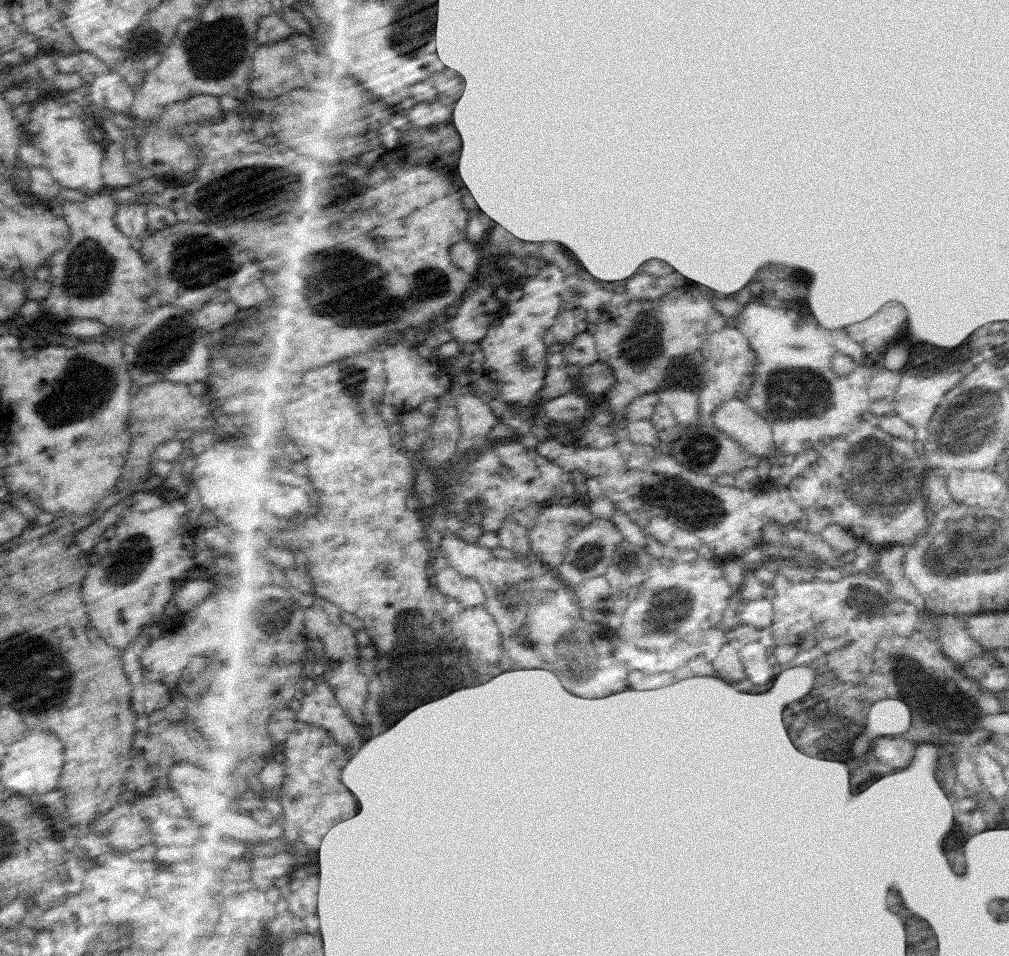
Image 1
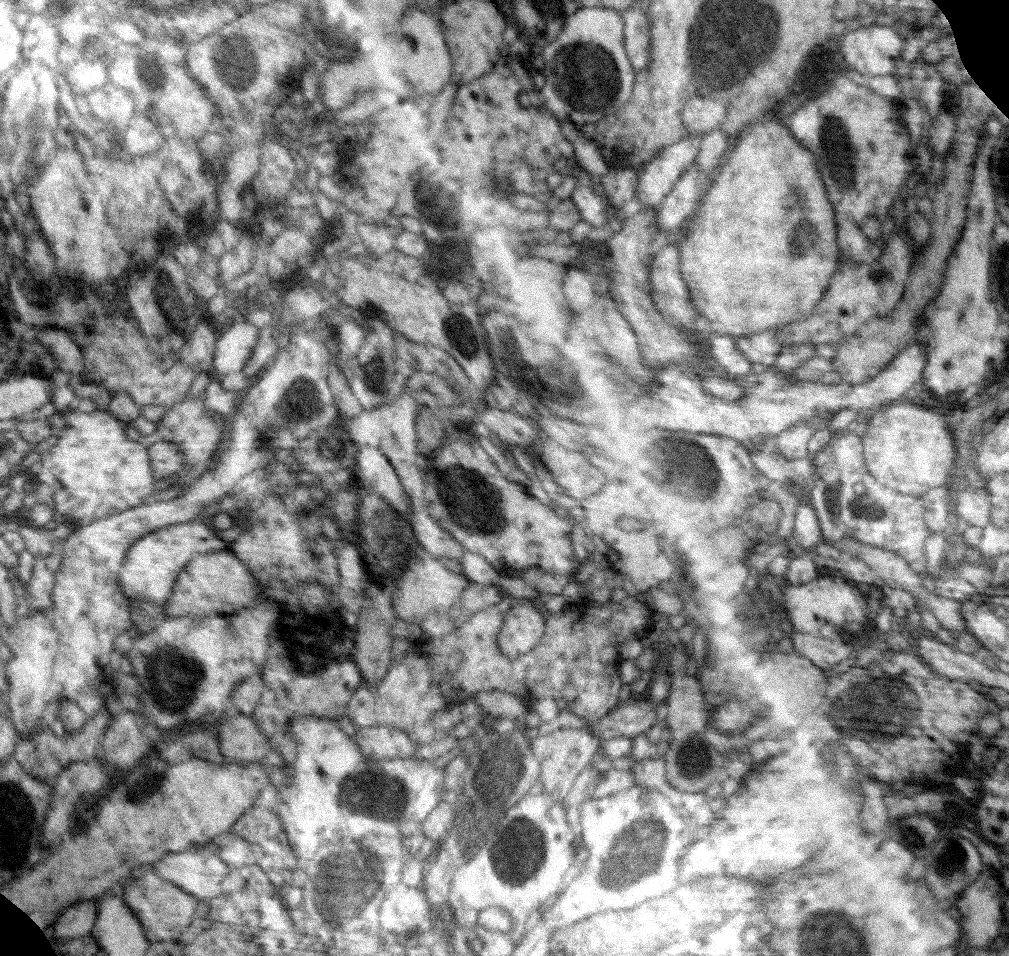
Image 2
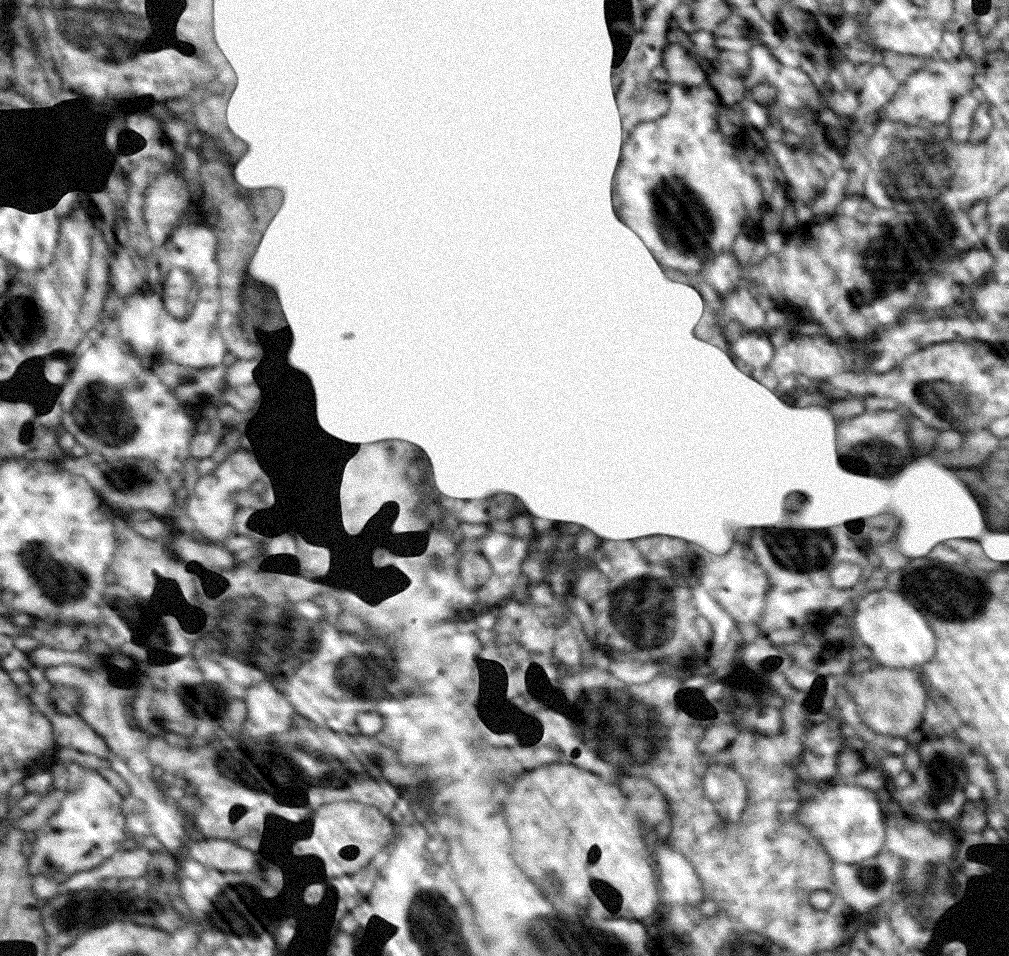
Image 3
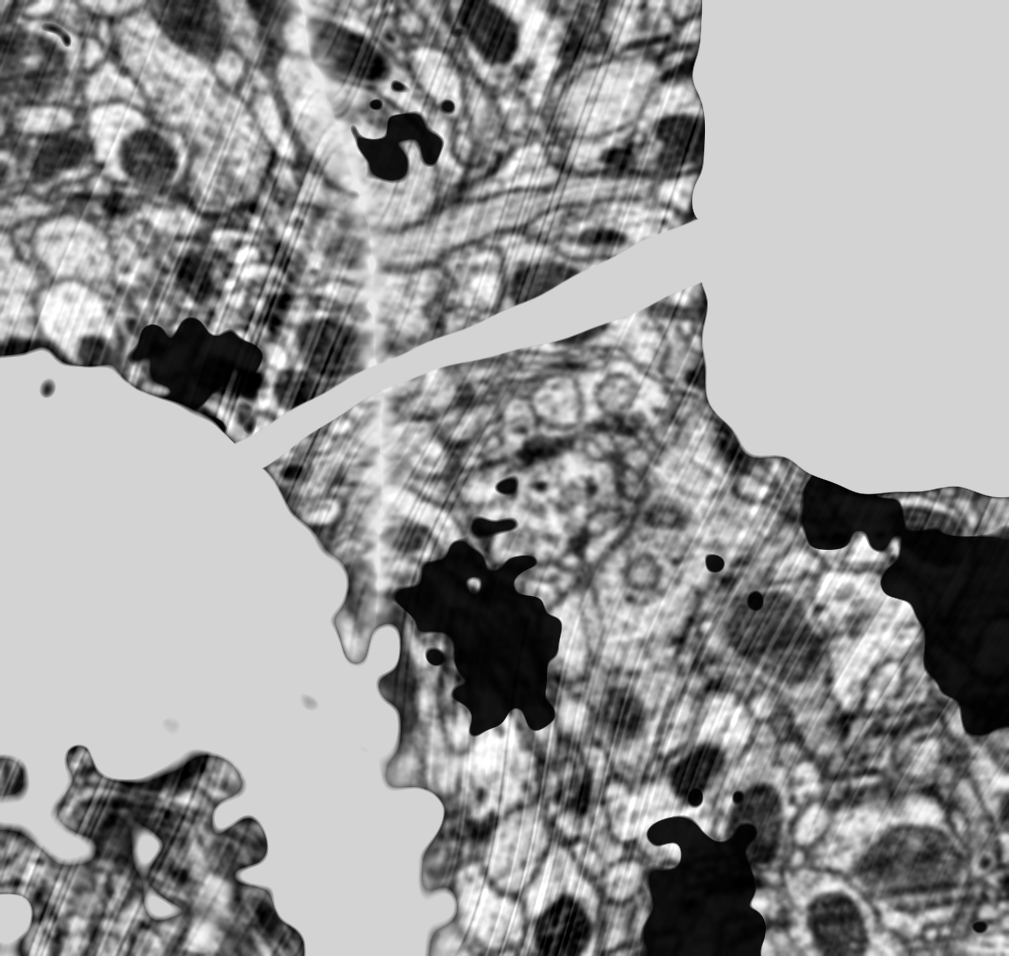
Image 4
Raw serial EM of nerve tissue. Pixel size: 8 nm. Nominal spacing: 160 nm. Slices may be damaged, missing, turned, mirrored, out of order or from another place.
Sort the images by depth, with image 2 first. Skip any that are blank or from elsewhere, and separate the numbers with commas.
2, 4, 3, 1

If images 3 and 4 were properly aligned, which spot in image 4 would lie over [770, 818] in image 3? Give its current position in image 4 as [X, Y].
[189, 150]

